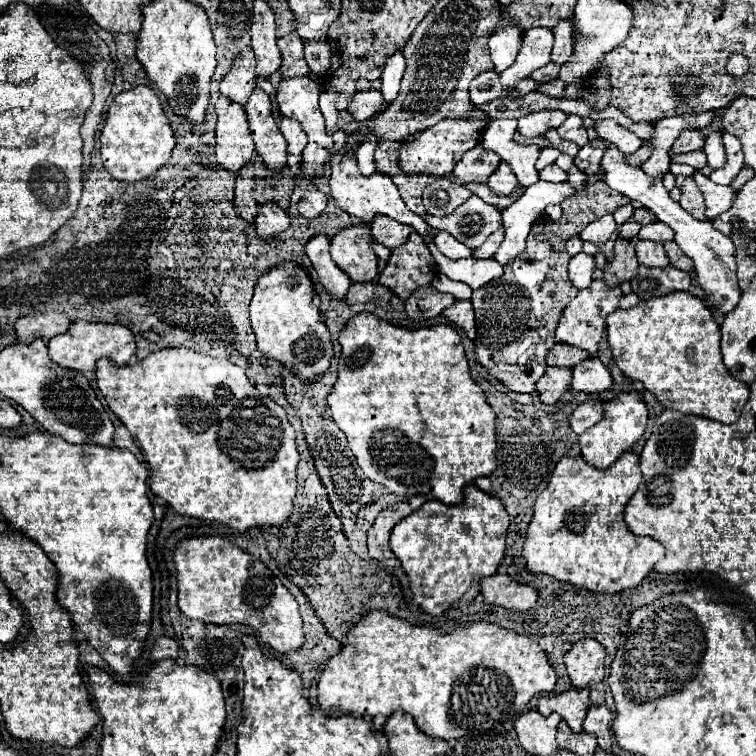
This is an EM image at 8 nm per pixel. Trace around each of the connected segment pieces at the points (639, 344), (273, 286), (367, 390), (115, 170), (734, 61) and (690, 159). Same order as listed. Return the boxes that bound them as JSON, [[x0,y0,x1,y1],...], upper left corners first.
[[606,291,750,423],[250,265,334,379],[328,311,496,505],[100,85,174,183],[728,55,748,77],[670,151,706,171]]

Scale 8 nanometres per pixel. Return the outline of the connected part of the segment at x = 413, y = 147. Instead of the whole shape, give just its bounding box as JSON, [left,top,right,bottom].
[400,119,486,177]

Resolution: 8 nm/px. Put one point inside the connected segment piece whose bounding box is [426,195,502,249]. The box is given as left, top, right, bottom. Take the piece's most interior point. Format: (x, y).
(473, 221)

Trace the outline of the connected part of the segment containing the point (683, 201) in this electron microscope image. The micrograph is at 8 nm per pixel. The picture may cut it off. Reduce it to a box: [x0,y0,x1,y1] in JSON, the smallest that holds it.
[680,177,704,219]

